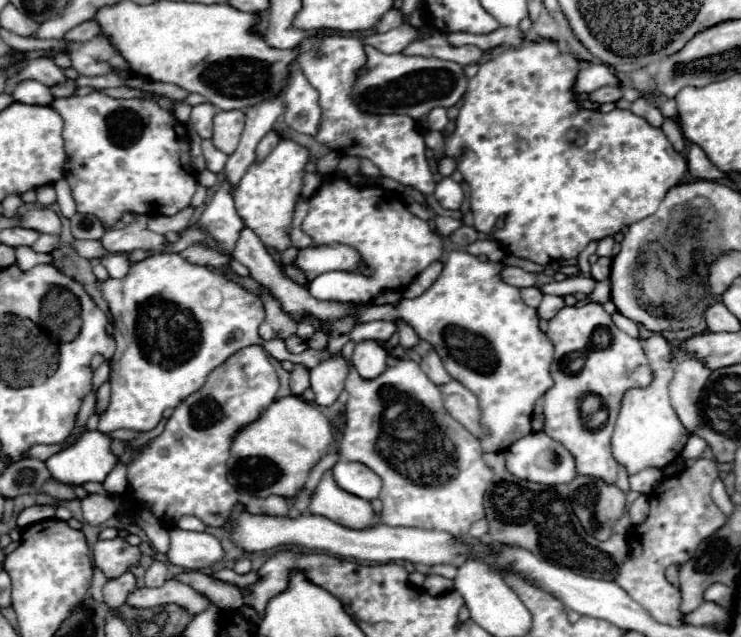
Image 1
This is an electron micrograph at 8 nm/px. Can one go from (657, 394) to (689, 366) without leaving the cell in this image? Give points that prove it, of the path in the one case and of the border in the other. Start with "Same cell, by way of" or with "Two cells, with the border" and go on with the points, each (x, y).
Two cells, with the border (674, 351), (673, 362), (675, 366), (673, 378), (668, 386), (669, 397), (673, 409), (675, 409), (679, 419), (681, 419), (690, 434)

